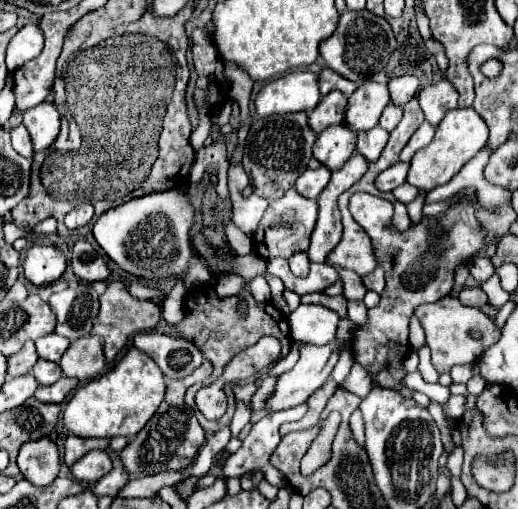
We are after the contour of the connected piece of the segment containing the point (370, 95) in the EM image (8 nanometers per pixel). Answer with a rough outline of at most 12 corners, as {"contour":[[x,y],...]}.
{"contour":[[365,81],[351,95],[345,125],[359,133],[379,123],[385,83]]}

